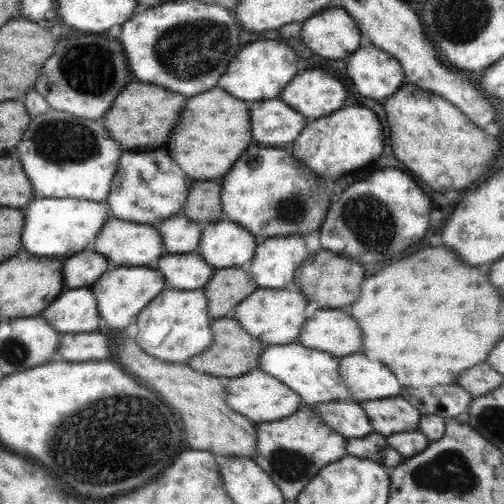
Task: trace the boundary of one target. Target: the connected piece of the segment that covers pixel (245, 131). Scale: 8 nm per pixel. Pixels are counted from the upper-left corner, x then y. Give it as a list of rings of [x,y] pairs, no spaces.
[[[215,86],[210,91],[187,98],[183,110],[171,125],[167,144],[162,148],[167,148],[171,160],[193,181],[220,179],[247,146],[254,143],[249,117],[245,101],[233,98]]]

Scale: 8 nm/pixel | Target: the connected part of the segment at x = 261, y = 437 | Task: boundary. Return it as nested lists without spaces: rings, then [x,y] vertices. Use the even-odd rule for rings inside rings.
[[[307,405],[273,422],[260,422],[254,426],[255,450],[252,459],[270,476],[281,491],[284,500],[294,501],[307,481],[326,464],[345,455],[344,440],[334,430],[329,430]]]

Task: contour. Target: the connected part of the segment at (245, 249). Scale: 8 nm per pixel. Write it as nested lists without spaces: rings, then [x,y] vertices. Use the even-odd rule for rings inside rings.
[[[217,220],[201,229],[196,250],[213,269],[243,268],[251,262],[257,241],[238,224]]]

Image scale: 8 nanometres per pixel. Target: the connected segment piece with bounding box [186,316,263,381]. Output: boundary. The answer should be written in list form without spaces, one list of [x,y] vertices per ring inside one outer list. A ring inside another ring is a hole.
[[[231,316],[212,319],[210,321],[210,331],[211,344],[199,354],[194,354],[186,360],[189,369],[201,374],[213,375],[226,381],[258,368],[258,354],[263,348],[263,344],[247,334],[235,319]]]

